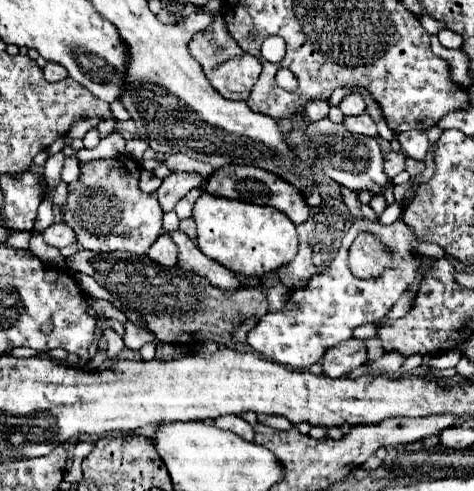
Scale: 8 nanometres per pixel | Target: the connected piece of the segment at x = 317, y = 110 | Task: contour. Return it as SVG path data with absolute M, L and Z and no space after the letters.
M310 102L310 106L306 108L306 118L316 122L316 120L322 120L328 116L328 102Z

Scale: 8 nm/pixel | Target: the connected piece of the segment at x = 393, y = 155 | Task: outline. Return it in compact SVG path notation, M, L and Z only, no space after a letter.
M388 152L386 156L384 156L384 172L390 176L390 178L394 178L396 174L400 174L402 170L406 170L406 158L404 158L404 154L400 156L400 152Z

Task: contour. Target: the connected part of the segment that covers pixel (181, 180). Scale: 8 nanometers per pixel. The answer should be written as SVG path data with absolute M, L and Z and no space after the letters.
M174 172L174 174L170 174L168 178L164 178L164 180L162 180L162 186L160 186L158 192L156 192L162 212L174 210L176 202L178 202L180 198L184 198L194 186L202 186L202 178L198 178L198 174Z

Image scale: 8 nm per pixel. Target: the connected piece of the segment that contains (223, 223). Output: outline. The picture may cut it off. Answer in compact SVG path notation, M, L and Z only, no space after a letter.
M204 192L194 204L192 218L196 220L196 244L208 256L236 274L260 276L288 264L298 250L296 224L280 210L228 200Z

